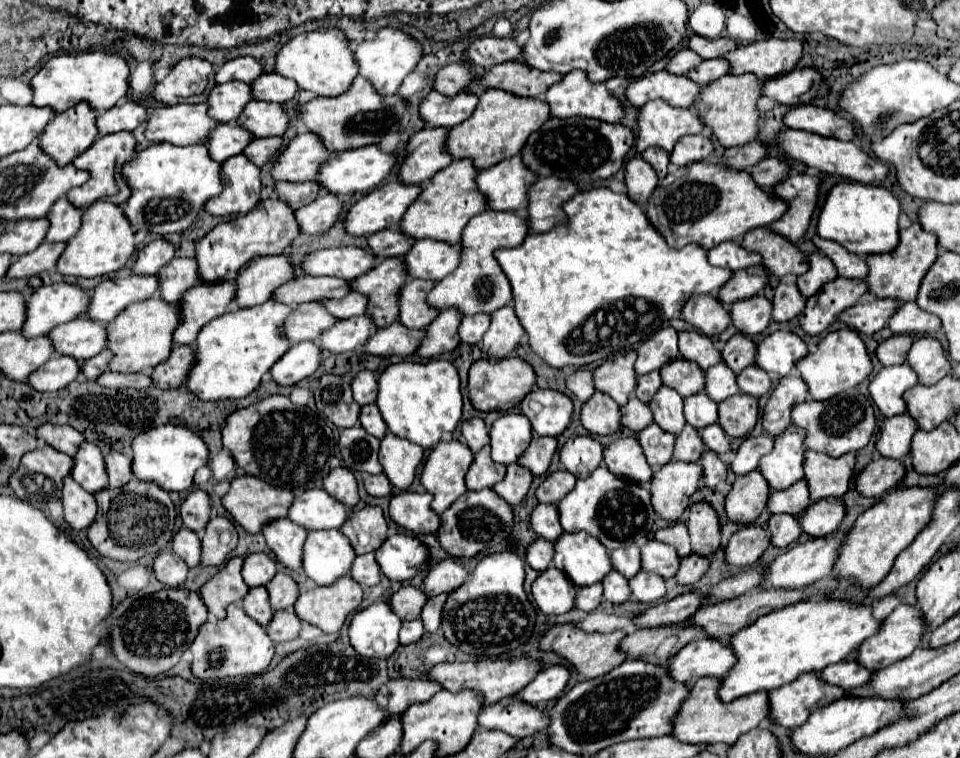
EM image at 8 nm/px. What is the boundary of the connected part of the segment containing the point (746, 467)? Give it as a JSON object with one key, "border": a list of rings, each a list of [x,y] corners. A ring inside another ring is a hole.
{"border":[[[756,436],[756,438],[746,438],[740,448],[736,450],[736,456],[730,464],[732,472],[736,476],[742,476],[742,474],[748,474],[752,472],[754,468],[758,468],[758,460],[770,452],[774,446],[774,438],[770,436]]]}

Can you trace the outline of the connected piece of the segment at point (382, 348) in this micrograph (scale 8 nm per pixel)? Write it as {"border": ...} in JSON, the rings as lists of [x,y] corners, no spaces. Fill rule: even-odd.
{"border":[[[394,322],[388,328],[378,328],[366,342],[366,352],[374,356],[412,356],[422,344],[426,330],[408,330]]]}

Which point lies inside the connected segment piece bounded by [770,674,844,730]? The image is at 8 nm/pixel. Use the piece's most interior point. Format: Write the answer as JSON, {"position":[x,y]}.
{"position":[790,706]}

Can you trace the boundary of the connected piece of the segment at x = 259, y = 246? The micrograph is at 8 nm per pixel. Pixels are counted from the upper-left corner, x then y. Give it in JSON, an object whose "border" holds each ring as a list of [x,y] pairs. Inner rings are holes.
{"border":[[[262,200],[252,212],[238,216],[230,222],[218,224],[196,244],[196,260],[198,274],[202,282],[218,282],[218,280],[234,280],[238,270],[254,260],[256,256],[266,254],[282,254],[284,248],[292,244],[298,236],[298,224],[294,224],[294,210],[286,208],[282,200]]]}

